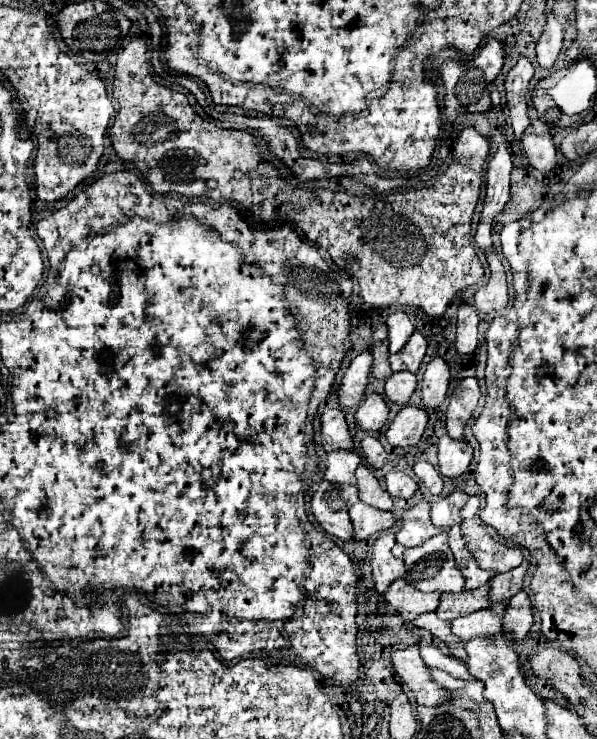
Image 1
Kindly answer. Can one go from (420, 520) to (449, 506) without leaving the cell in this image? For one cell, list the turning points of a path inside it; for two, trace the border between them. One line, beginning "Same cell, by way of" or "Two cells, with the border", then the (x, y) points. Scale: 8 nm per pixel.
Two cells, with the border (430, 502), (430, 515), (432, 523), (435, 526), (442, 528), (442, 531)

